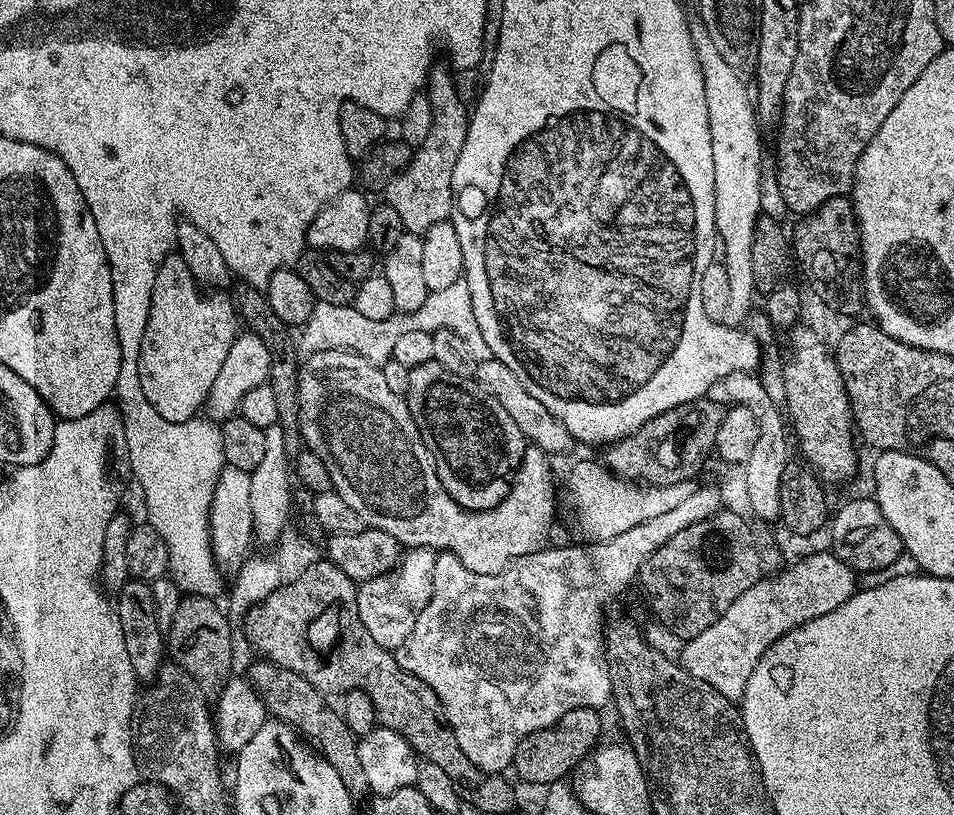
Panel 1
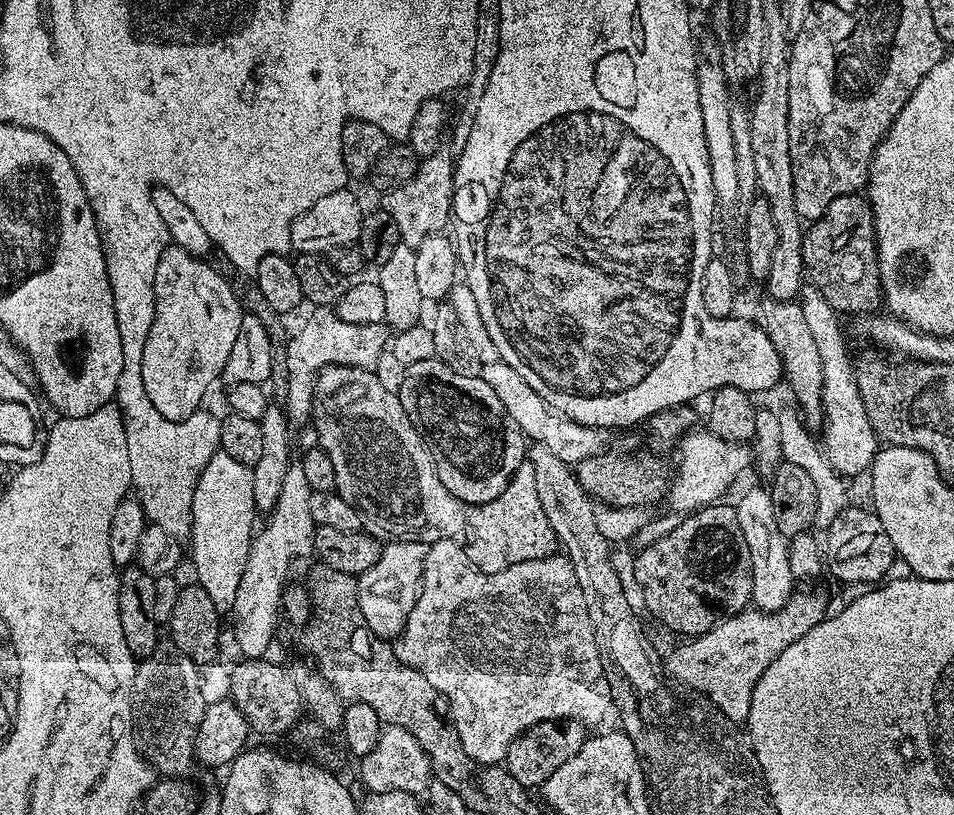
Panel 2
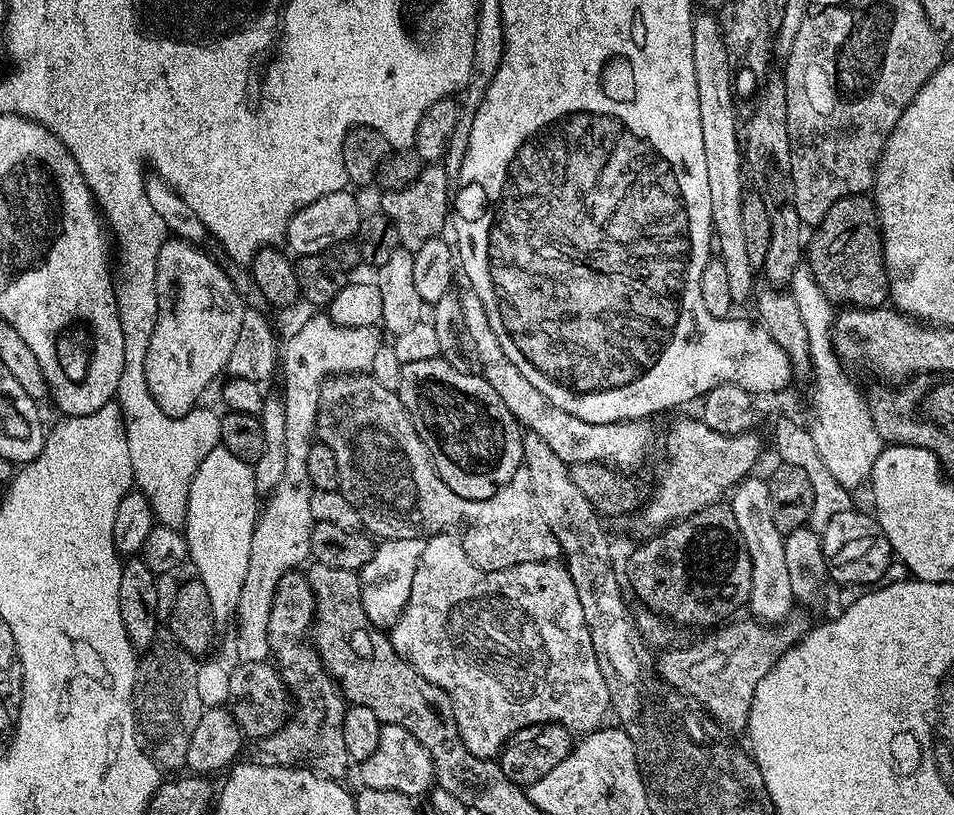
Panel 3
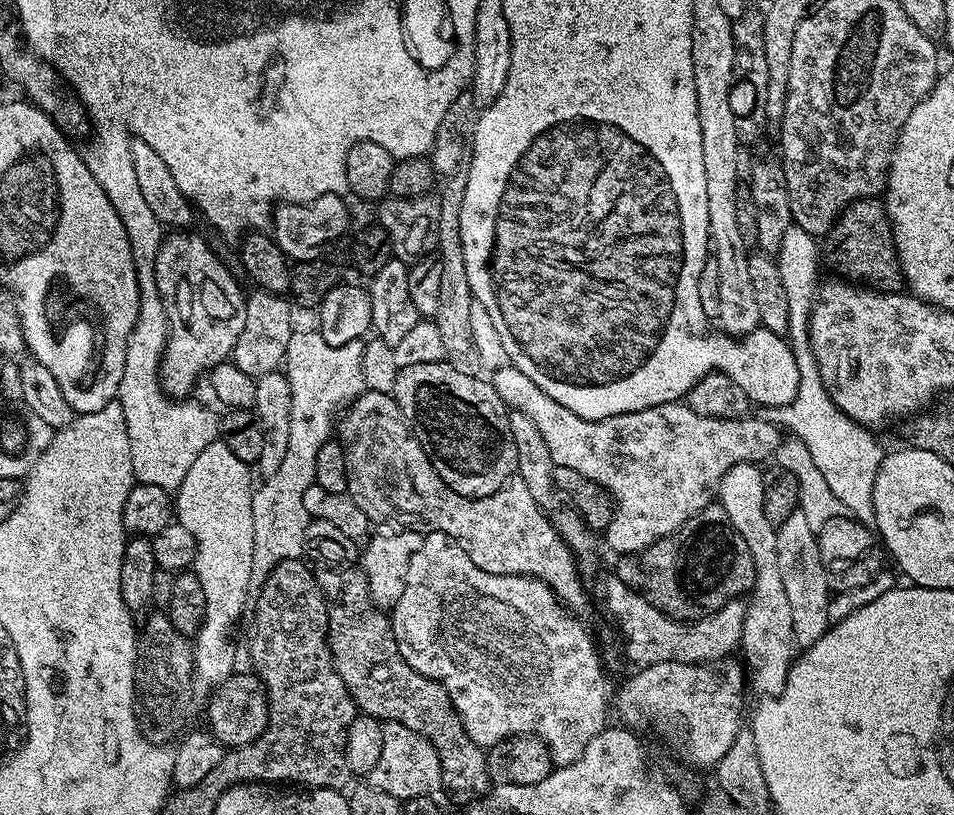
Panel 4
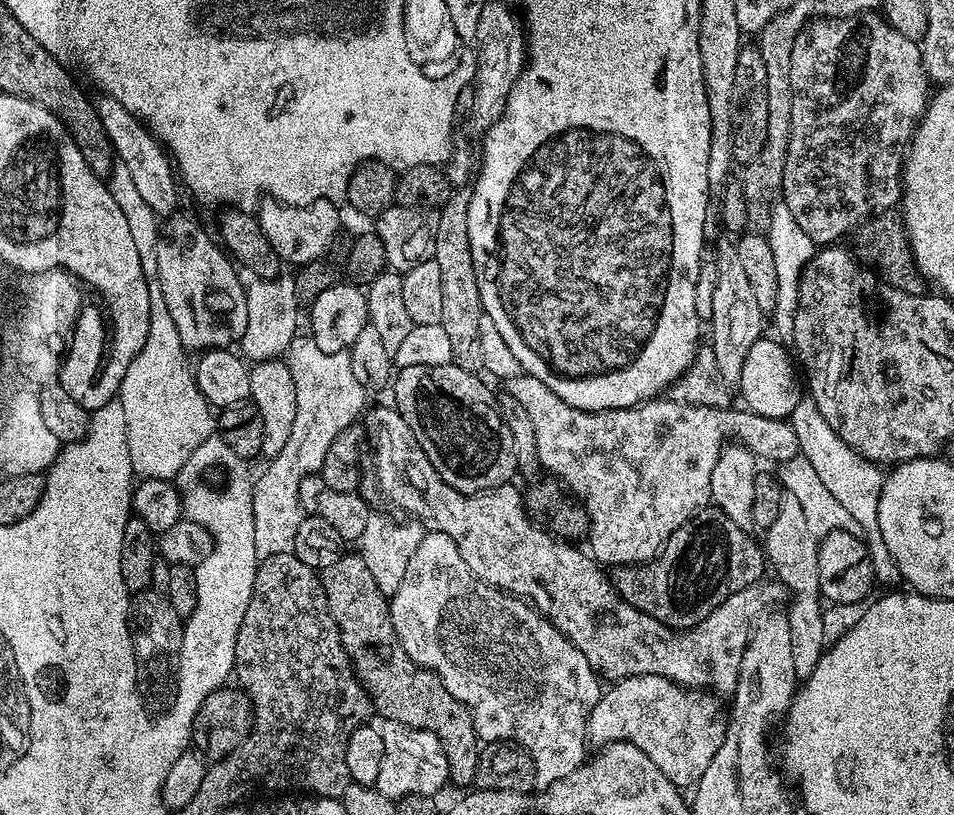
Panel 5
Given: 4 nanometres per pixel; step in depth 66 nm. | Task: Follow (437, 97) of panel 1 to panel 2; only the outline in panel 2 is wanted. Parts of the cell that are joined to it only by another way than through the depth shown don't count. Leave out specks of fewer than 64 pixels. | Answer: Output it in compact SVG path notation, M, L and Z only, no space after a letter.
M444 146L437 148L421 159L414 178L410 178L402 186L389 188L383 193L383 211L394 218L398 225L398 234L401 241L410 245L421 244L426 238L435 236L445 231L450 224L452 216L452 178L454 175L454 156Z

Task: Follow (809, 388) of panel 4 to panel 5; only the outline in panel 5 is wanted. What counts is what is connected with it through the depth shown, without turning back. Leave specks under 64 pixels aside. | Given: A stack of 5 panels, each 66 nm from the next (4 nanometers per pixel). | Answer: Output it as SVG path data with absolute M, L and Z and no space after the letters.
M802 398L788 417L788 421L794 426L794 432L798 437L799 453L817 471L818 478L826 485L826 490L830 491L830 494L858 522L862 538L870 554L871 564L874 566L875 581L879 585L880 583L886 585L886 588L899 587L903 583L901 571L893 562L890 550L887 549L878 527L878 500L881 496L883 471L864 456L860 456L837 435L830 424L825 422L824 415L811 398Z

